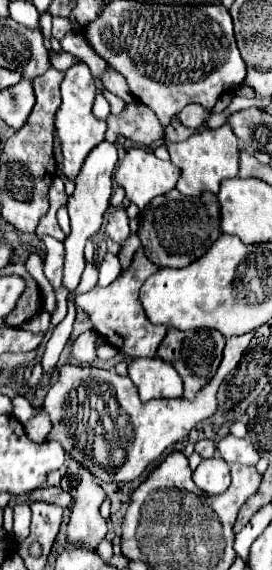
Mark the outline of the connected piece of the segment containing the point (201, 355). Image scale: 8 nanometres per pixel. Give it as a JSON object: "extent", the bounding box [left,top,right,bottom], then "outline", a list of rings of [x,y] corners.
{"extent":[158,329,226,399],"outline":[[[168,329],[168,335],[158,347],[158,357],[172,363],[172,367],[178,371],[178,375],[184,381],[184,397],[192,399],[196,393],[208,385],[208,381],[214,377],[220,361],[222,361],[222,349],[226,339],[214,331],[214,329],[192,329],[192,331],[180,331],[180,329]]]}

